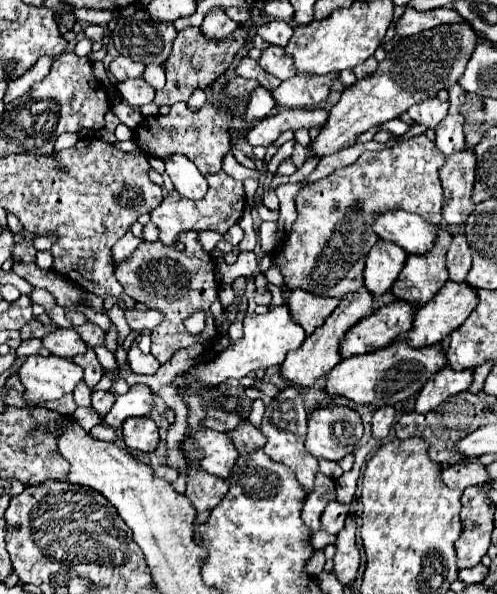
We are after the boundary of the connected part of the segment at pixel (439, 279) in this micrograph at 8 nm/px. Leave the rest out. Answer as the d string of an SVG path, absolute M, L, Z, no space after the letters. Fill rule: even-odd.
M440 228L440 240L426 256L408 256L404 270L396 278L394 298L406 300L414 306L426 304L450 278L444 266L444 256L448 250L450 234Z

